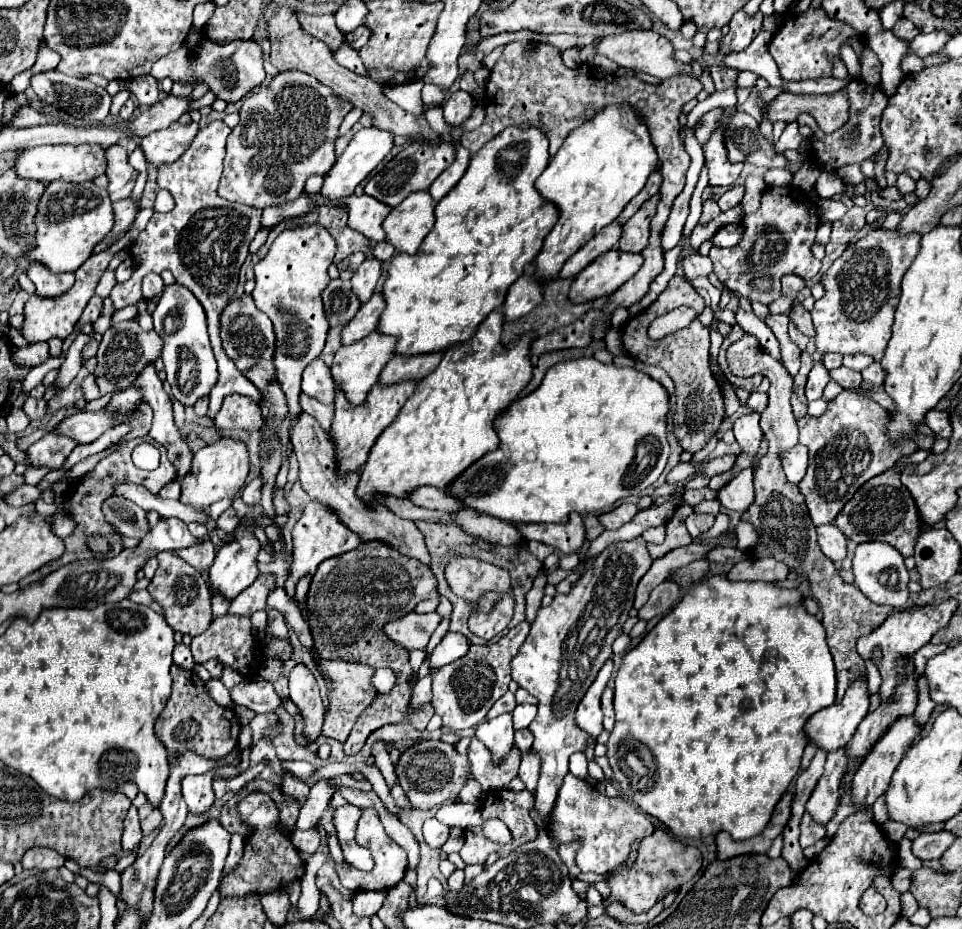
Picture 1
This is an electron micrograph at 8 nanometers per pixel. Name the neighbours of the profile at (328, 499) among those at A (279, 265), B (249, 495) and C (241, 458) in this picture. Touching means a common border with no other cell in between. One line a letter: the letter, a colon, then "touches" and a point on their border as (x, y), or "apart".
A: touches (296, 422)
B: apart
C: apart

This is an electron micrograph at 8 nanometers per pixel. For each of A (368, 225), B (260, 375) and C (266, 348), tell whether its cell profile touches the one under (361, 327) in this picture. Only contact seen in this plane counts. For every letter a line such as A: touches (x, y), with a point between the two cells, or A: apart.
A: apart
B: apart
C: apart

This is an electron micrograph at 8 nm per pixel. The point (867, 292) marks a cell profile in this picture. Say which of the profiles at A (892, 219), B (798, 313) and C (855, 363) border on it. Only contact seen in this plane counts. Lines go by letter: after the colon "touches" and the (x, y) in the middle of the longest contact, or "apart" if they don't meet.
A: touches (887, 229)
B: touches (812, 324)
C: touches (861, 353)

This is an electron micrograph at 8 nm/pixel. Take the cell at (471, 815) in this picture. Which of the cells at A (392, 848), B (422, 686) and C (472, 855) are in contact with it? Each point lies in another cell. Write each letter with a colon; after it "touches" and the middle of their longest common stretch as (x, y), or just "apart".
A: apart
B: apart
C: touches (471, 826)

